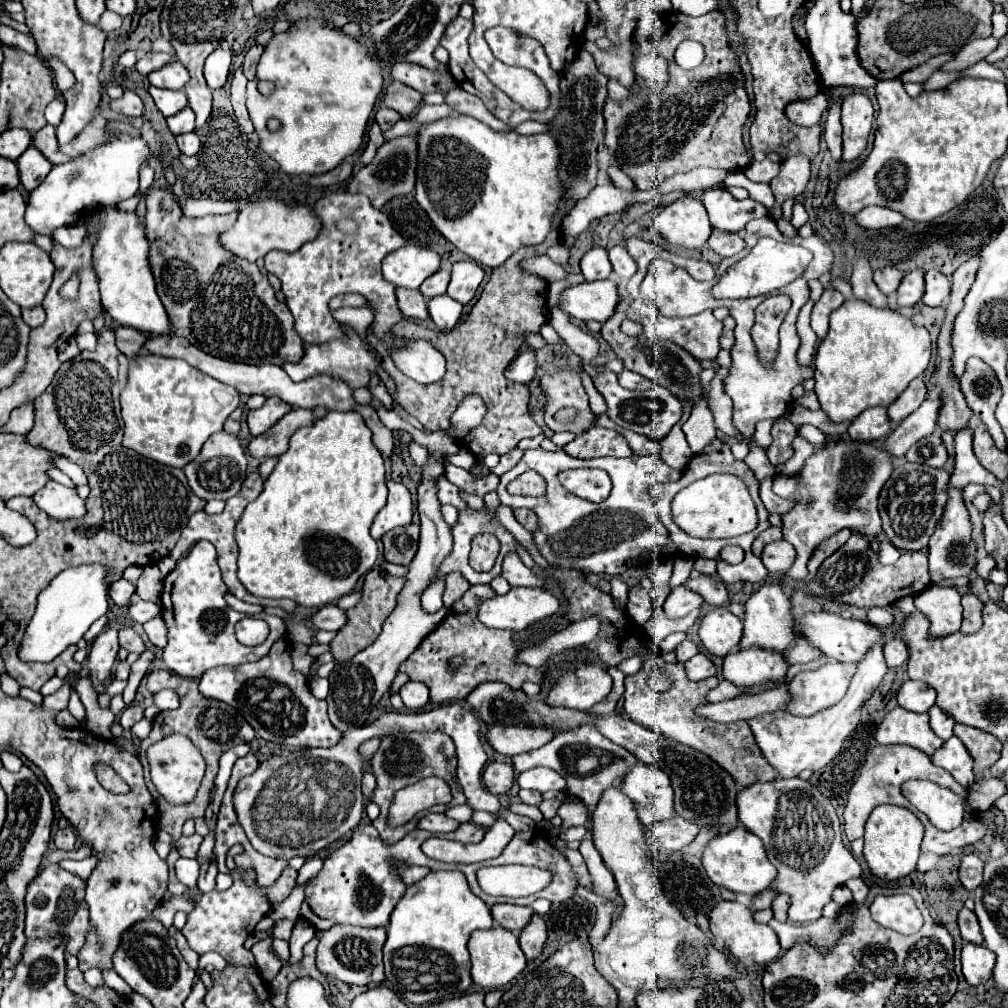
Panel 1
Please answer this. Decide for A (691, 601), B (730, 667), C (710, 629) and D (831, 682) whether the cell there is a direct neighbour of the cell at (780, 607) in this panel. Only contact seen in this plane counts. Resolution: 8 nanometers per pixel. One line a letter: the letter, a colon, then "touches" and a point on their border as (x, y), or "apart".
A: apart
B: touches (760, 646)
C: touches (742, 630)
D: apart

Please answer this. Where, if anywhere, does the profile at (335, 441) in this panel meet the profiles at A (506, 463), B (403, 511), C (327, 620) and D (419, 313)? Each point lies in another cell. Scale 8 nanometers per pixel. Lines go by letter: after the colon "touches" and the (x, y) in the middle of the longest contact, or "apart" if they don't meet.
A: apart
B: touches (379, 511)
C: touches (325, 605)
D: apart

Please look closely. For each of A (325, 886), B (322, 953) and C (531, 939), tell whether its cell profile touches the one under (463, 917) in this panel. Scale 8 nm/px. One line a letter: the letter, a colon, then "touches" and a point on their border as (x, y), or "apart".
A: touches (466, 882)
B: touches (382, 955)
C: apart

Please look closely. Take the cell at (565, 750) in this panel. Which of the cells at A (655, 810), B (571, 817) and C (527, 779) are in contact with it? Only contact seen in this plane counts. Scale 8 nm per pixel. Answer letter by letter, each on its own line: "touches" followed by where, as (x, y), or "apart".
A: touches (628, 770)
B: touches (582, 802)
C: touches (547, 767)

